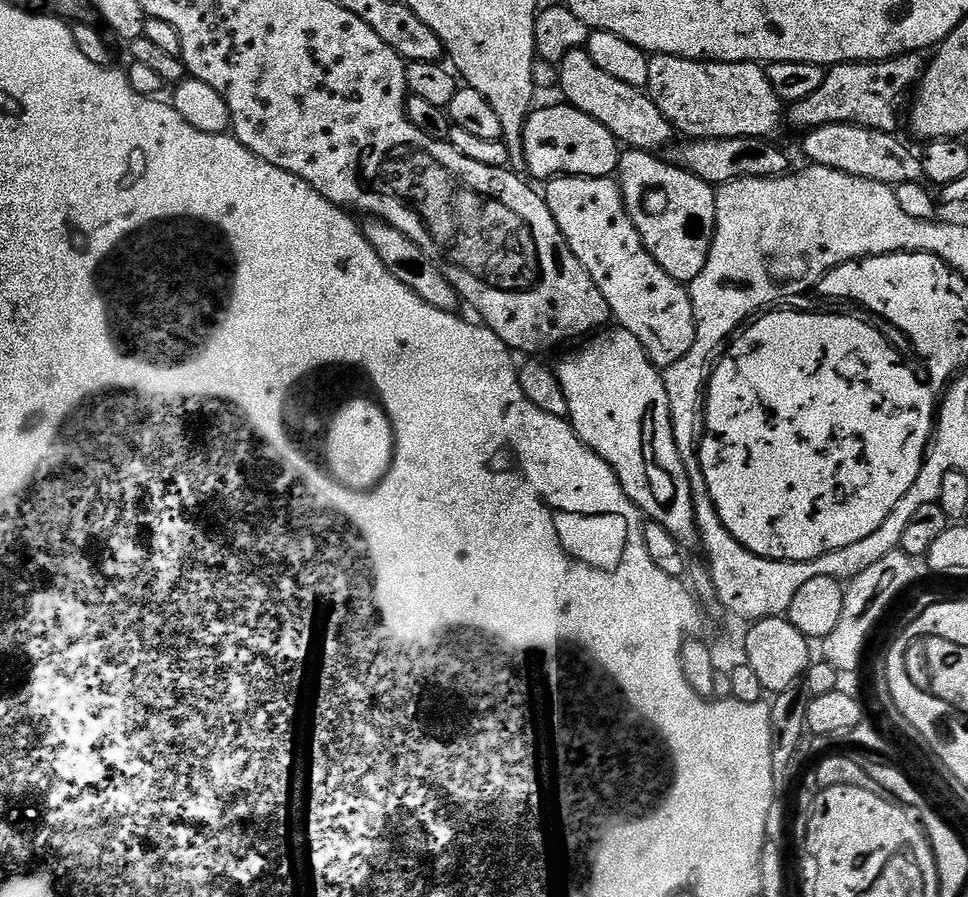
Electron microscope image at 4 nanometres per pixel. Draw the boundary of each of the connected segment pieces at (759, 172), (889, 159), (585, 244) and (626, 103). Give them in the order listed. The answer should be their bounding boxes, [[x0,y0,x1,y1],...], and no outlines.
[[662,138,789,186],[804,124,925,188],[542,176,696,370],[558,48,674,153]]

